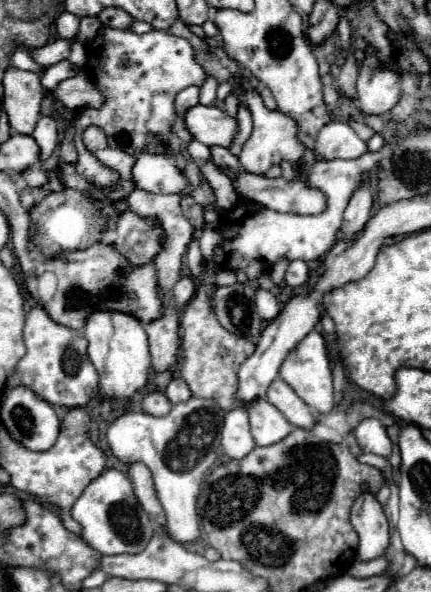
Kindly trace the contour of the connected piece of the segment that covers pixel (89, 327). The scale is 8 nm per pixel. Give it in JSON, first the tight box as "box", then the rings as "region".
{"box":[84,312,150,400],"region":[[[94,312],[84,326],[88,356],[100,374],[100,390],[116,400],[130,400],[148,380],[150,350],[144,324],[122,312]]]}

